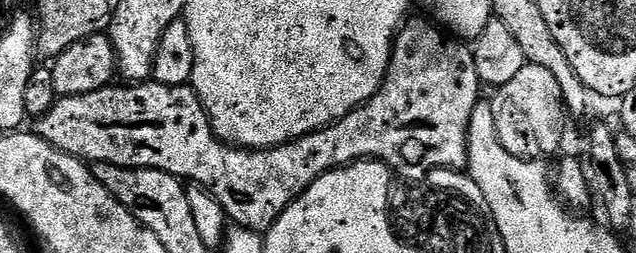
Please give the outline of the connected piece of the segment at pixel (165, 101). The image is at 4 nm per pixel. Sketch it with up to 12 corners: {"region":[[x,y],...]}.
{"region":[[401,24],[371,99],[273,149],[218,140],[191,84],[57,96],[85,163],[200,185],[263,234],[361,159],[463,170],[472,49]]}

